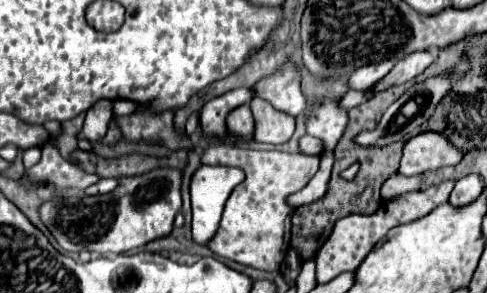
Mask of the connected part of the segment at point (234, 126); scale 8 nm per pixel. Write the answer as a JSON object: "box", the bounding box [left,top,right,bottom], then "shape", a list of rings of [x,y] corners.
{"box":[226,104,254,135],"shape":[[[245,104],[232,110],[226,119],[226,124],[236,134],[251,135],[254,131],[254,119],[249,105]]]}

